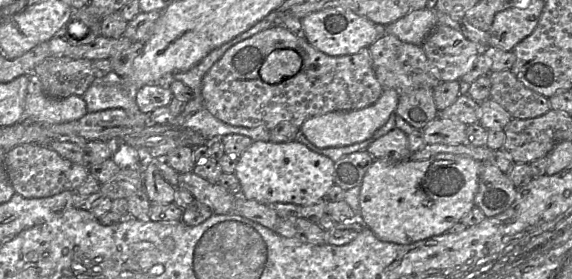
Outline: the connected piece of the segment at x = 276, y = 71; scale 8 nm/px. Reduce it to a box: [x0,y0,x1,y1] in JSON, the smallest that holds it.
[260,49,302,84]

